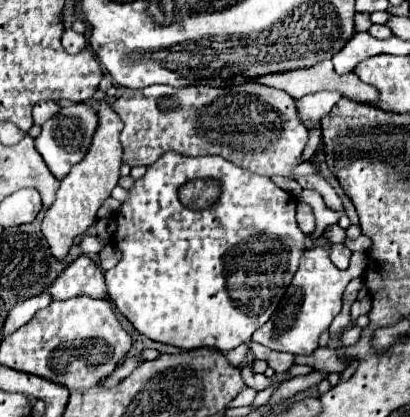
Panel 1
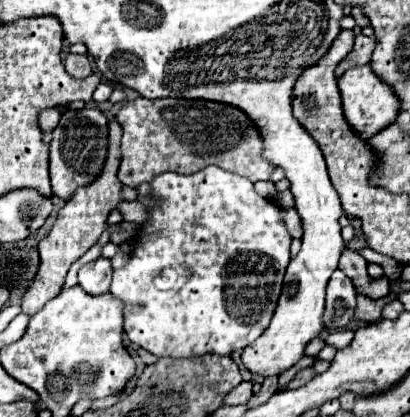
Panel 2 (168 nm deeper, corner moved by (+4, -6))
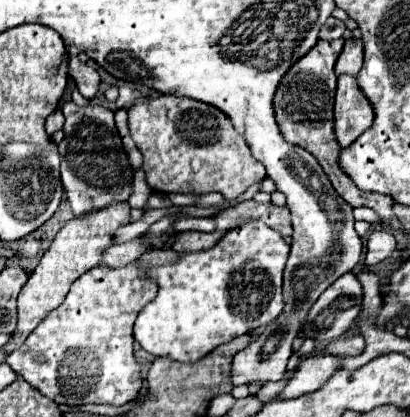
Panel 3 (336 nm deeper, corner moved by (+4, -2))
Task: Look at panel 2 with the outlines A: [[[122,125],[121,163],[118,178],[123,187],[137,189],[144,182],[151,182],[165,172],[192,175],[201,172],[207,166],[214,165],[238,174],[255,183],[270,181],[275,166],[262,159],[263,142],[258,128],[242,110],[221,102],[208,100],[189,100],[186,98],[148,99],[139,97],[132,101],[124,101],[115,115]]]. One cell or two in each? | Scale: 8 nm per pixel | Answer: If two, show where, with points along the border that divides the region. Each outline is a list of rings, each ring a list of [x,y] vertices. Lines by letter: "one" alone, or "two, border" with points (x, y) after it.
A: one

